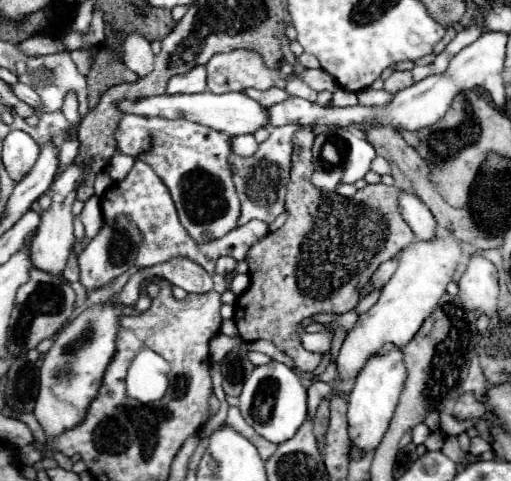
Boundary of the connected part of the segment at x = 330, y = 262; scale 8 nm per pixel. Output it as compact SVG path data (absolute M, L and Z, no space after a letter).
M314 125L300 127L294 137L294 153L292 153L292 169L288 181L288 195L286 195L286 223L262 237L246 255L250 267L250 287L236 299L234 303L234 321L244 341L258 341L266 339L272 341L280 351L290 355L300 371L314 371L322 359L322 353L312 353L302 347L298 327L302 319L318 315L318 313L346 313L352 311L358 303L358 291L370 281L372 273L380 267L380 263L396 257L404 247L408 247L416 235L402 219L398 211L398 187L388 187L384 183L366 185L364 189L356 191L354 197L340 203L336 197L326 197L320 189L310 183L314 173L312 163L312 143L316 139Z

